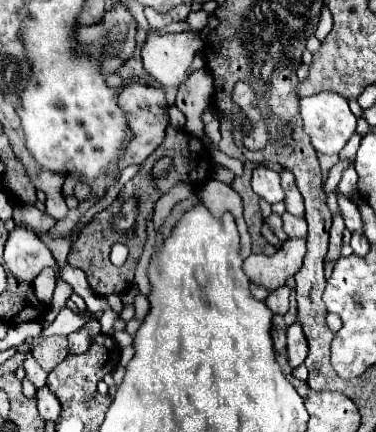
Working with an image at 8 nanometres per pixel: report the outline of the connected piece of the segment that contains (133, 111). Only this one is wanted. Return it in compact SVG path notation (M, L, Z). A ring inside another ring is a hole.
M129 85L119 93L119 105L123 107L123 111L127 113L129 125L131 125L131 133L133 137L129 139L129 143L123 149L123 155L117 163L115 169L123 169L127 165L133 163L143 163L165 139L165 129L169 123L169 115L167 115L167 103L165 103L165 95L163 89L157 87L145 87L145 85Z

